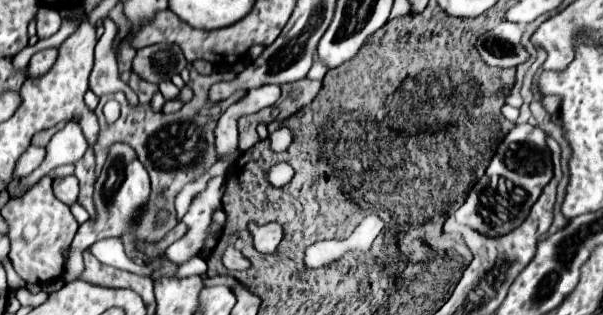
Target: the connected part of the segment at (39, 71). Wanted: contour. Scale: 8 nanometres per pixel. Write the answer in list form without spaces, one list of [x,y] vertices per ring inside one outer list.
[[[48,48],[48,50],[36,52],[28,64],[28,78],[42,76],[44,72],[48,72],[52,68],[52,64],[56,62],[56,58],[58,58],[58,48]]]

